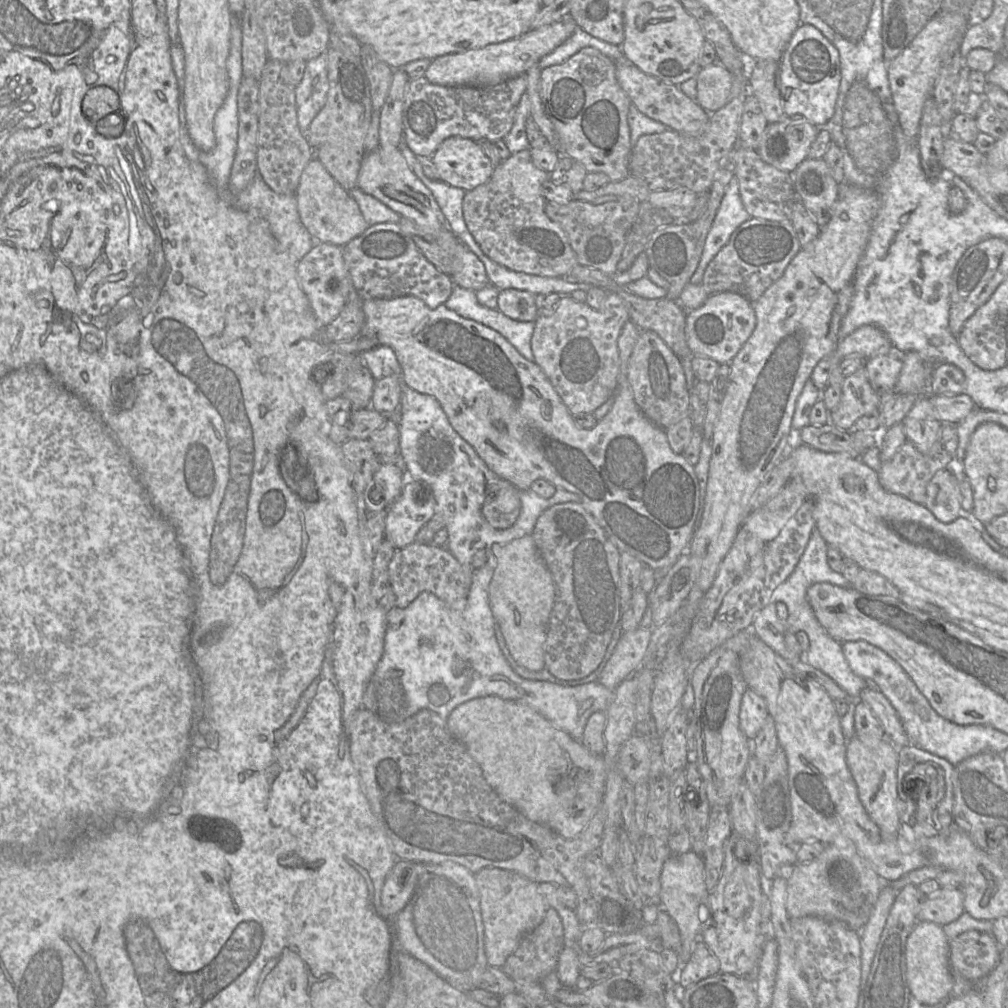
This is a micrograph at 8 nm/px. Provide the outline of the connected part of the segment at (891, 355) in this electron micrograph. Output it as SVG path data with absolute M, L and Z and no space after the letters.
M891 347L888 353L864 361L869 380L881 394L893 392L903 367L906 352Z

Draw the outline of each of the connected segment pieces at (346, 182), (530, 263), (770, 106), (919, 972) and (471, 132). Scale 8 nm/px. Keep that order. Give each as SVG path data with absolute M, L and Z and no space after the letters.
M328 47L329 89L325 105L304 132L304 138L316 158L329 174L350 192L357 188L358 176L365 156L364 139L372 120L370 83L361 57L347 55Z
M529 150L517 152L497 165L486 183L466 192L463 216L483 253L494 262L517 272L561 278L578 262L566 232L546 214L543 183L549 178L550 173L534 165Z
M756 60L748 80L748 93L757 98L769 124L786 118L780 95L780 60Z
M918 921L906 943L907 980L911 996L924 1005L934 1005L945 1000L954 986L949 964L949 938L942 925Z
M525 74L510 78L494 86L440 86L430 83L425 77L410 80L405 87L402 108L402 141L417 156L431 158L441 143L453 136L478 141L486 139L492 143L503 140L510 132L515 113L522 96L526 93Z

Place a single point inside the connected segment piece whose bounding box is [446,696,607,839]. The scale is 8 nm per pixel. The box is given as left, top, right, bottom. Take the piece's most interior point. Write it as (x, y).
(552, 779)

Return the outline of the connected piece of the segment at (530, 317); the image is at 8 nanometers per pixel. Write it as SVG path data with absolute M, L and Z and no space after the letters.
M512 288L501 290L497 300L498 310L516 321L535 321L539 315L535 295L525 290Z

